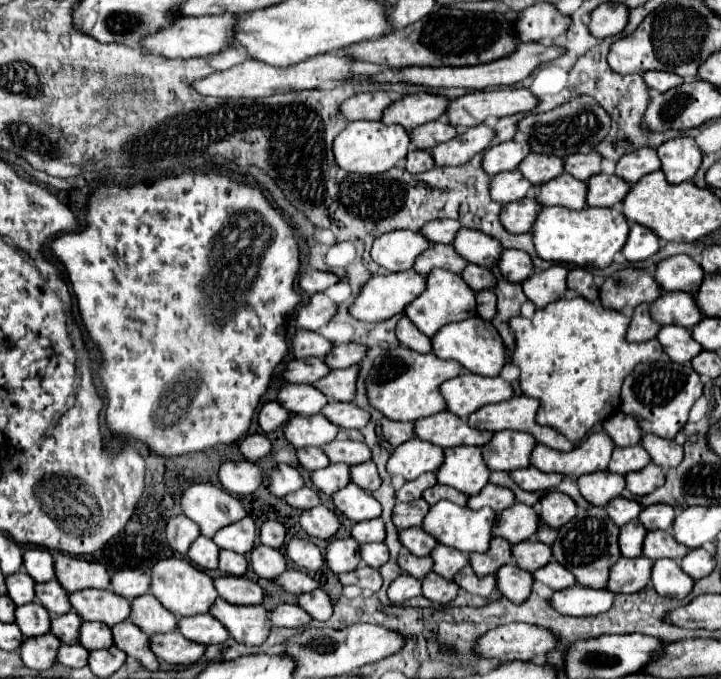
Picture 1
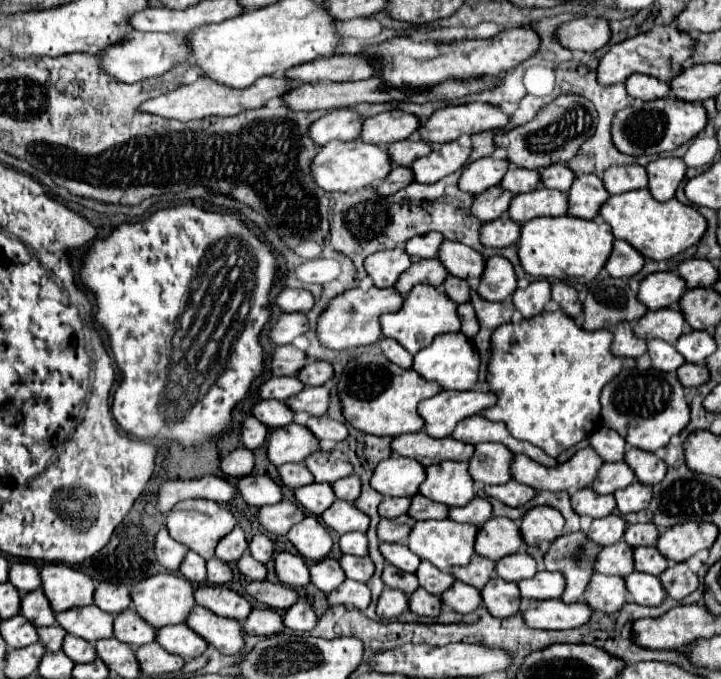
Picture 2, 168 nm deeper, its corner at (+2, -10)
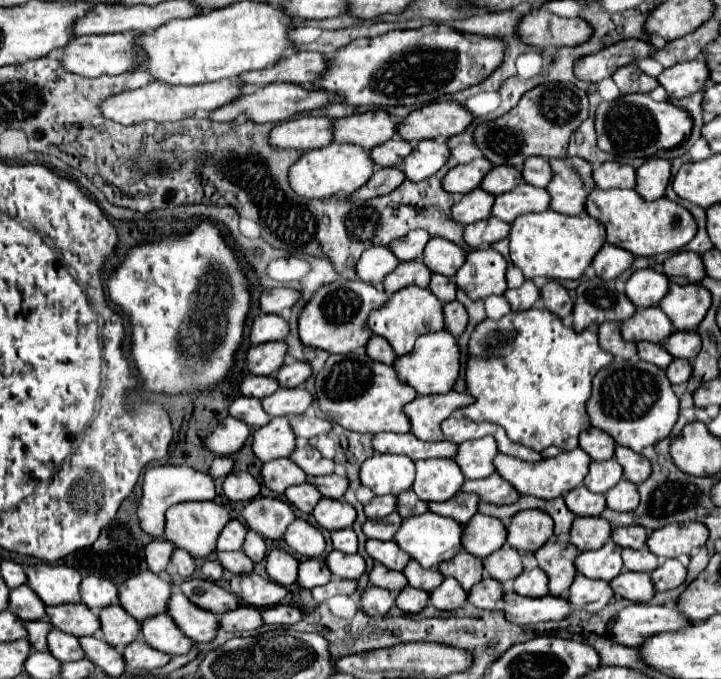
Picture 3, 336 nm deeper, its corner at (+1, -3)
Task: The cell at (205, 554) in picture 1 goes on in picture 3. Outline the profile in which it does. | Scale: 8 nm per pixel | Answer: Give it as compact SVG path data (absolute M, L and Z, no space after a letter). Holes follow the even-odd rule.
M177 548L177 550L173 552L173 558L171 558L171 560L173 560L173 564L177 566L179 576L183 576L183 578L193 576L193 572L195 572L195 558L193 558L189 552Z

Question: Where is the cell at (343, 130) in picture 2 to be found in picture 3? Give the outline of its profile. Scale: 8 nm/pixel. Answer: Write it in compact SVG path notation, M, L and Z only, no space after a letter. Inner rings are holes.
M301 114L297 118L285 120L279 126L275 126L271 134L271 144L275 148L313 150L331 144L333 132L335 132L333 118Z

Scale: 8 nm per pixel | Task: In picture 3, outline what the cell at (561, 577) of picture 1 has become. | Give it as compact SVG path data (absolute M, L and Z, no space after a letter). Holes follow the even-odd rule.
M541 568L527 570L515 578L515 592L521 596L547 596L549 576Z

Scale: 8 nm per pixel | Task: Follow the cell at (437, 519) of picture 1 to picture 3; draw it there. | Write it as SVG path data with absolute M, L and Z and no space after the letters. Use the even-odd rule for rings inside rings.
M425 512L421 516L413 516L413 518L405 518L397 536L393 538L413 560L417 560L423 568L437 568L441 562L451 560L453 556L457 556L463 550L461 544L461 534L463 534L463 526L453 520L453 518L445 518L433 512Z

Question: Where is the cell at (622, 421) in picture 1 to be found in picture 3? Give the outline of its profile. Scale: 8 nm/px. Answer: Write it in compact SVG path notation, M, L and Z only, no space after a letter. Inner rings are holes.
M589 428L579 436L579 446L593 458L593 460L609 460L615 454L615 440L599 428Z

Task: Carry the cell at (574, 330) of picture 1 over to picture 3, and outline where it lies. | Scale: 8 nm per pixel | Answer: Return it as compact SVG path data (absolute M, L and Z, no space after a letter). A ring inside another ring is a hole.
M537 308L511 312L501 320L483 320L469 338L467 354L467 392L475 402L461 408L461 414L475 422L499 424L511 440L537 452L543 452L549 446L557 446L561 450L573 450L579 446L579 434L591 426L587 414L591 382L595 374L613 360L613 356L599 346L597 328L575 332L571 326L565 326L559 316L553 316L553 312Z

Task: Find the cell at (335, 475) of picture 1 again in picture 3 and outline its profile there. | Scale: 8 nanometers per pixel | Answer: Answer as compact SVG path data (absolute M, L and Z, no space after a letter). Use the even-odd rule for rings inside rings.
M303 482L303 484L297 484L297 486L289 486L287 490L285 490L285 496L287 496L287 500L295 506L295 508L299 508L299 510L303 510L303 512L313 512L313 508L315 508L315 504L323 498L323 494L317 490L317 486L315 484L311 484L311 482Z

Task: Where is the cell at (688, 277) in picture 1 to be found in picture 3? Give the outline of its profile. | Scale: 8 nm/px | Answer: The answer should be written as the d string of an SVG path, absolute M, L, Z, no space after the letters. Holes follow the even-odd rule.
M655 268L637 270L627 280L625 292L635 306L643 306L643 308L657 306L661 298L669 292L669 278Z

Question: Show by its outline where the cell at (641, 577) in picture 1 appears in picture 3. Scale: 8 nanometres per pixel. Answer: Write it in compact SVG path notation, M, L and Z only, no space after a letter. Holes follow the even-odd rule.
M577 574L573 586L569 588L569 602L579 608L585 610L589 614L597 614L599 610L603 610L611 598L613 598L613 590L611 584L605 580L591 580L587 576Z

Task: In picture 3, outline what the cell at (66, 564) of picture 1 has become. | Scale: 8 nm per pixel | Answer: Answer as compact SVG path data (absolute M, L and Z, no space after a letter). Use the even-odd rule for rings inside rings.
M47 562L29 566L27 584L47 606L81 602L81 574L71 566Z

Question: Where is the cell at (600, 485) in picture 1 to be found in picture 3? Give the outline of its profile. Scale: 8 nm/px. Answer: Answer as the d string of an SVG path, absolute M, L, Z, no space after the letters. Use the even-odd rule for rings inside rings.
M585 486L573 488L565 496L565 504L575 516L599 516L607 506L603 494L589 492Z

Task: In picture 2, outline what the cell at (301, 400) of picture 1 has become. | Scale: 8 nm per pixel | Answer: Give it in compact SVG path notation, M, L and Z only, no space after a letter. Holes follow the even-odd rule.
M258 401L252 407L252 417L260 419L260 423L264 423L270 429L276 429L292 423L294 413L280 401Z

